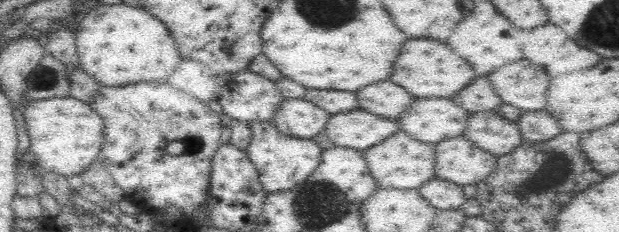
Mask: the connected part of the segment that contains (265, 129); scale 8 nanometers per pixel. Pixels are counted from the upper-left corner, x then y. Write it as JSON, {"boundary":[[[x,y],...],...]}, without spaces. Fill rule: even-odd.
{"boundary":[[[270,121],[249,123],[253,136],[245,152],[257,173],[263,190],[269,194],[291,190],[301,184],[317,168],[324,147],[322,139],[295,139],[282,136]]]}

